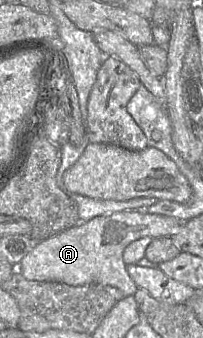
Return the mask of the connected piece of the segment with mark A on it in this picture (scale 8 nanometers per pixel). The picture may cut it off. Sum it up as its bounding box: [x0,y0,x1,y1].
[16,209,186,296]

